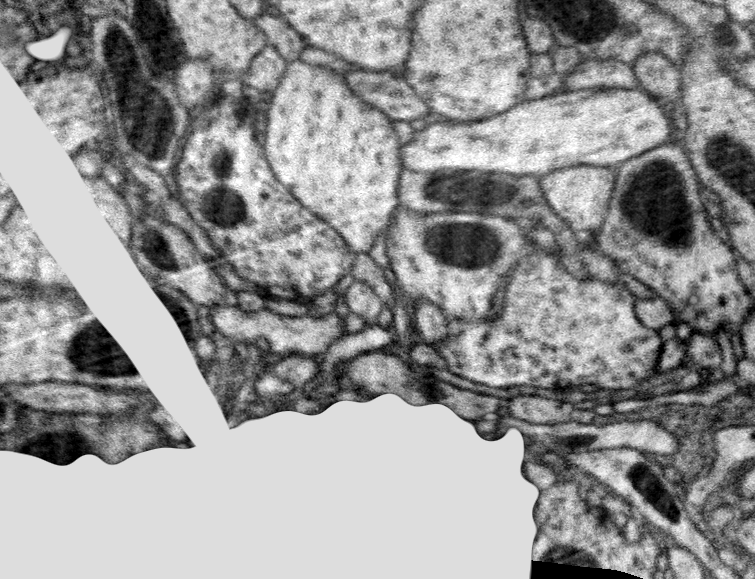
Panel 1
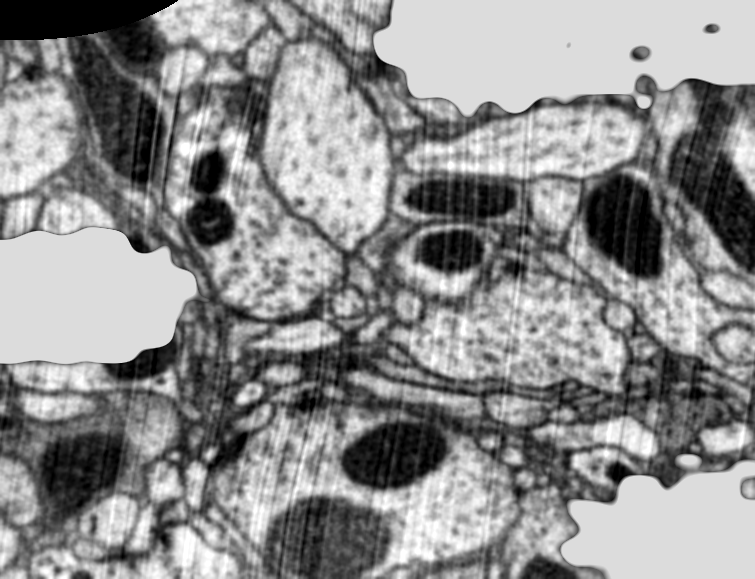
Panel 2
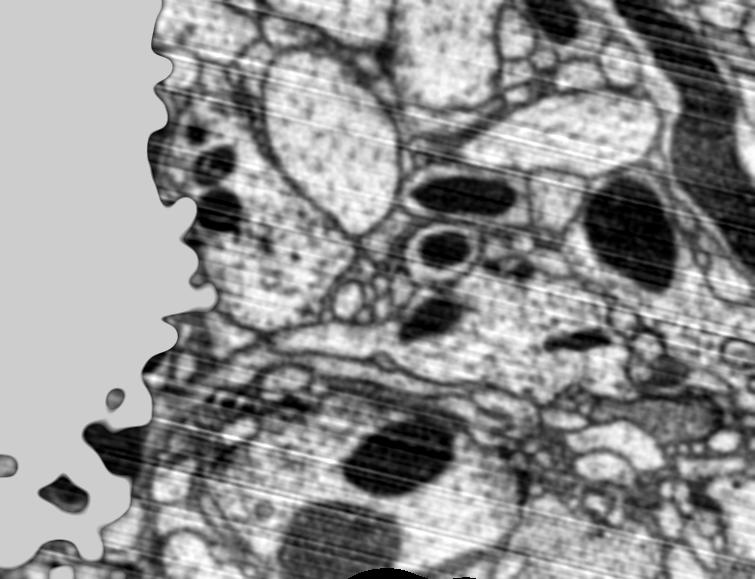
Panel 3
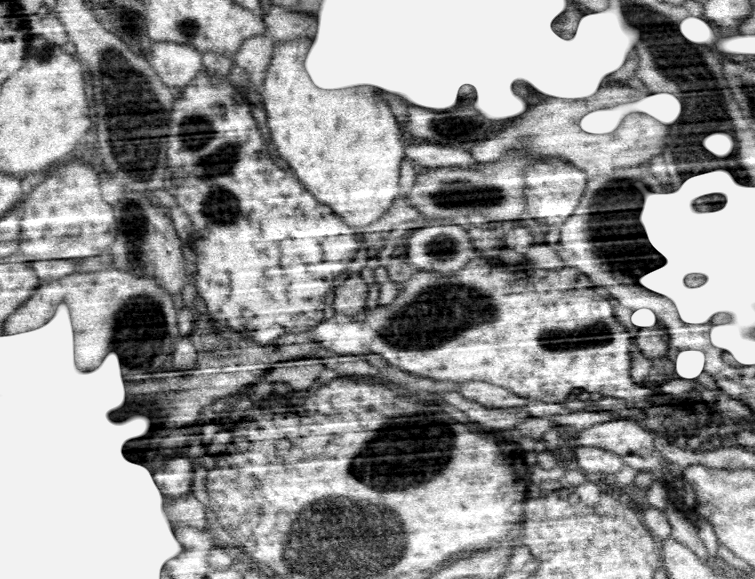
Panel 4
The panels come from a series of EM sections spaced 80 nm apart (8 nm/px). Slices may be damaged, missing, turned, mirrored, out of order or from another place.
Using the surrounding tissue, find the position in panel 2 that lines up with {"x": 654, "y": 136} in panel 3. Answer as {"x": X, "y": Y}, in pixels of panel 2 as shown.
{"x": 653, "y": 137}

